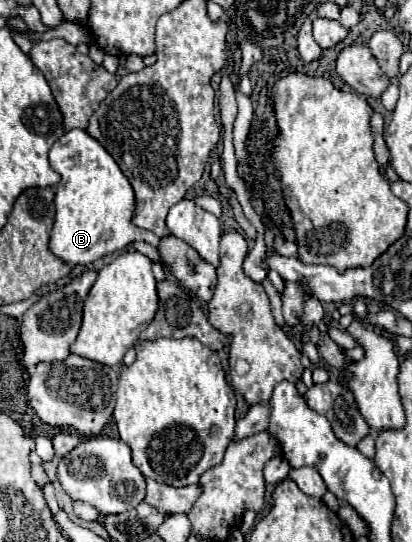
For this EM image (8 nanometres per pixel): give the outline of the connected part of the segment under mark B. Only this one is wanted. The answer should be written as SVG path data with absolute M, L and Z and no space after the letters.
M69 130L63 134L49 152L49 164L61 174L61 182L57 184L55 192L57 214L49 242L49 248L55 256L69 266L89 266L135 241L144 241L157 247L158 236L131 222L135 194L129 180L111 154L85 130Z

